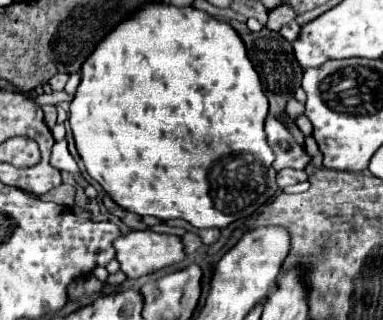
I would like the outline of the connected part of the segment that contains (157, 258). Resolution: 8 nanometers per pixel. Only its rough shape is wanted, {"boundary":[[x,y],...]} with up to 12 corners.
{"boundary":[[131,231],[115,243],[129,279],[185,259],[179,235]]}

